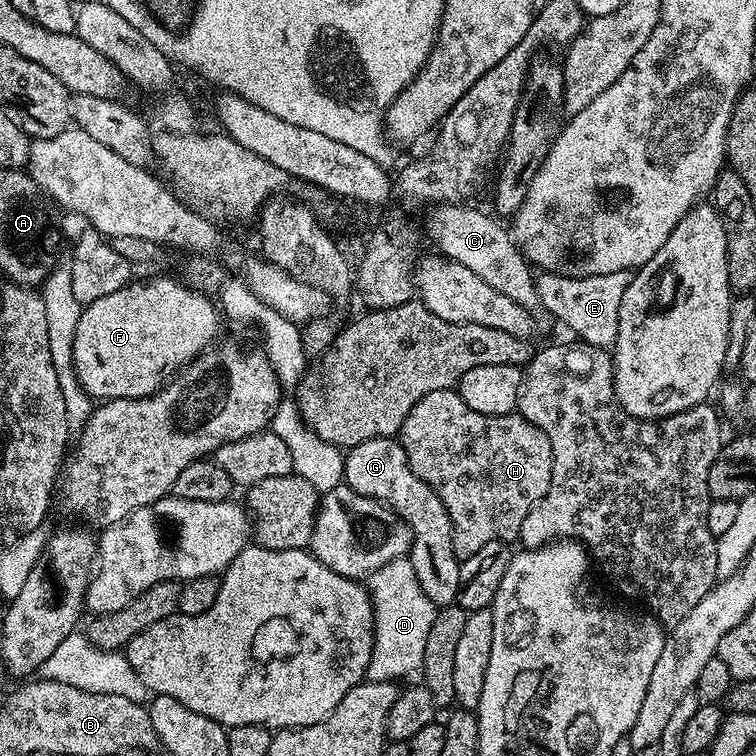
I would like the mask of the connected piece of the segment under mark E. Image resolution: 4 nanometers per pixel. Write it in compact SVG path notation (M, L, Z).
M544 270L535 277L536 288L541 296L547 315L557 316L572 332L577 332L579 339L589 348L611 349L616 342L618 334L618 322L620 321L620 307L628 295L628 283L632 281L632 272L615 272L614 274L598 274L586 276L583 274L571 274L563 276L560 270Z

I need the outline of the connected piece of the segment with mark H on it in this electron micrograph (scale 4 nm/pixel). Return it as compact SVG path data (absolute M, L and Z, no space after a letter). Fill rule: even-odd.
M450 388L434 390L414 402L410 414L406 414L406 422L402 422L398 439L402 450L406 450L410 470L414 470L414 474L418 474L418 478L422 478L422 482L442 498L442 506L446 506L452 527L454 554L461 561L478 554L478 550L482 550L482 546L490 546L490 542L515 541L526 514L530 514L550 486L550 438L546 438L541 428L516 412L501 416L478 414L478 410L470 410L470 406L462 402L459 391Z

